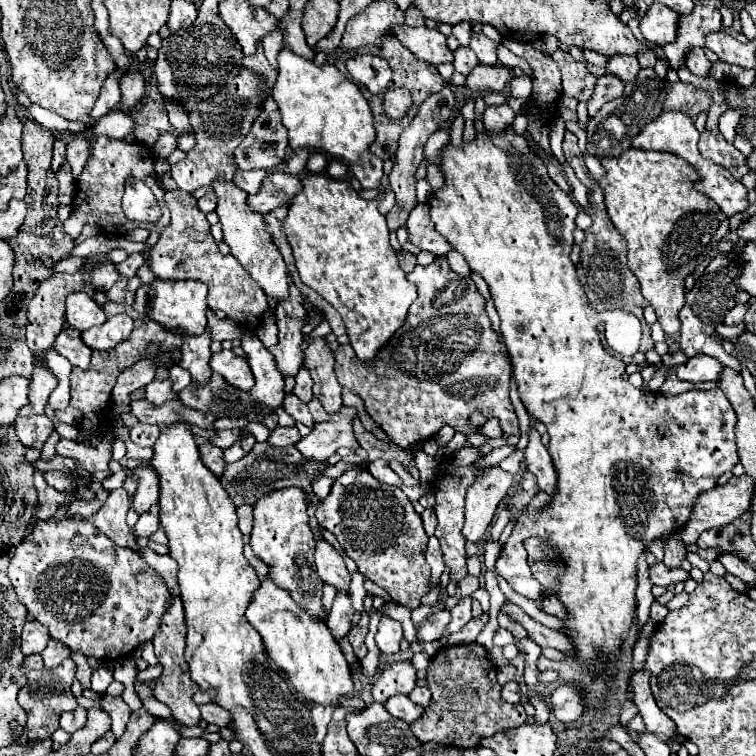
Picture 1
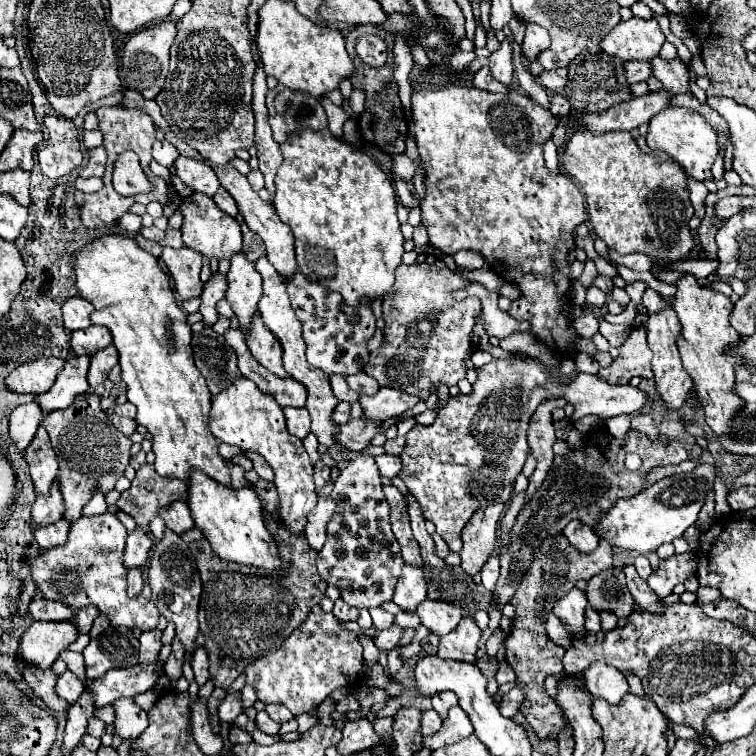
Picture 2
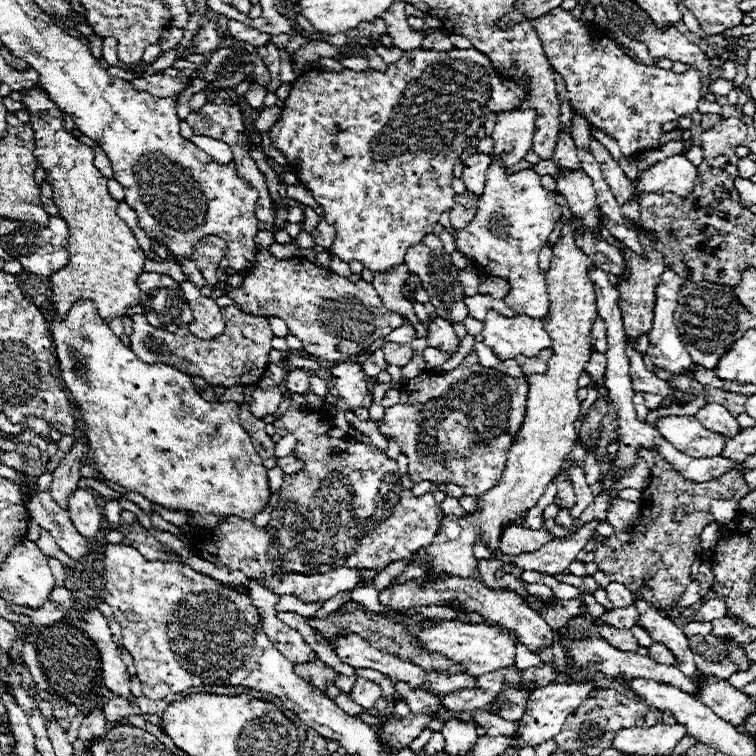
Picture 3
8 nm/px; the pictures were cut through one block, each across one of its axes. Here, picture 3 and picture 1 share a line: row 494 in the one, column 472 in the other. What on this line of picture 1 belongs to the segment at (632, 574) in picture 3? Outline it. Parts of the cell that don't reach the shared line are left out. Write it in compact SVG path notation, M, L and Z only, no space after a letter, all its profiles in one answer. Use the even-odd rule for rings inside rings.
M458 644L438 650L432 656L428 668L428 684L432 690L432 702L416 722L410 724L410 730L420 742L442 742L458 748L478 746L482 736L494 736L500 730L516 728L526 722L522 706L506 704L500 696L500 684L496 678L496 666L488 660L486 648L480 644ZM452 726L456 726L466 738L452 738Z

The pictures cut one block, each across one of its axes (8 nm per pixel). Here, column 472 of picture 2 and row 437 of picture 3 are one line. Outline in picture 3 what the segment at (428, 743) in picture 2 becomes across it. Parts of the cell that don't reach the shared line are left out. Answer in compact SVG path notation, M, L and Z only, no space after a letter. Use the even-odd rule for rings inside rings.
M706 404L696 412L696 420L706 426L706 430L714 430L716 434L726 434L734 438L740 432L736 418L720 404Z

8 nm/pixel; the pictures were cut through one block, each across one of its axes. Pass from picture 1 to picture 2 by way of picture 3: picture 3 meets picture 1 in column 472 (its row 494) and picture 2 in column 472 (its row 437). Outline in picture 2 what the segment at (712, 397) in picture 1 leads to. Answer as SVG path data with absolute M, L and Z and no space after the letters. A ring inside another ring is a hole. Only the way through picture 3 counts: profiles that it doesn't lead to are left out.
M444 86L438 90L414 90L412 92L412 122L410 122L410 134L416 140L420 158L424 160L426 166L426 198L422 200L420 208L422 208L422 224L428 230L430 236L430 244L440 248L446 254L456 254L458 250L466 248L466 250L476 250L484 256L484 260L488 262L488 266L502 276L504 280L510 280L512 284L516 284L522 290L522 298L518 298L516 302L512 302L508 314L516 320L528 320L532 324L530 332L536 340L540 340L542 344L546 344L550 350L554 352L566 352L572 348L576 334L572 334L572 320L570 320L570 266L566 262L568 250L574 246L574 230L578 224L582 224L586 220L586 206L584 206L584 196L578 190L578 186L574 184L572 178L560 174L554 176L552 172L546 170L544 166L544 156L542 156L542 144L552 136L552 130L556 126L556 118L550 114L550 110L544 110L542 106L538 106L534 100L530 100L526 94L518 92L518 90L510 90L508 94L492 94L486 90L478 90L474 86L466 88L466 86Z

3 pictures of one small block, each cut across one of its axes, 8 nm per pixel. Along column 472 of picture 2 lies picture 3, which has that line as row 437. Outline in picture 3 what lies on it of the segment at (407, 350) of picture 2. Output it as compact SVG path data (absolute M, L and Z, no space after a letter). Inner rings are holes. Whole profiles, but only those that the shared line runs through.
M288 410L284 412L280 418L274 420L274 426L276 426L276 434L280 436L286 436L286 434L294 434L298 438L298 446L294 450L294 454L298 458L302 458L306 462L306 468L298 474L290 474L290 476L284 476L284 484L282 484L282 496L280 496L280 502L276 504L274 512L272 512L272 520L268 522L268 534L272 534L272 544L270 544L270 558L274 560L274 564L278 568L282 568L282 572L290 574L290 572L296 572L296 574L322 574L334 566L364 566L364 568L384 568L386 564L390 562L396 562L396 560L402 560L402 558L410 558L410 554L414 554L418 548L422 546L428 546L434 538L434 534L438 532L438 524L440 524L440 518L444 516L440 506L436 504L434 496L432 494L424 494L424 496L412 496L410 490L406 488L400 488L400 474L398 474L398 464L394 460L390 460L386 454L382 454L376 446L368 446L364 442L356 442L354 438L328 438L326 436L326 430L328 430L328 424L330 424L330 418L324 416L322 412L314 412L314 410Z

